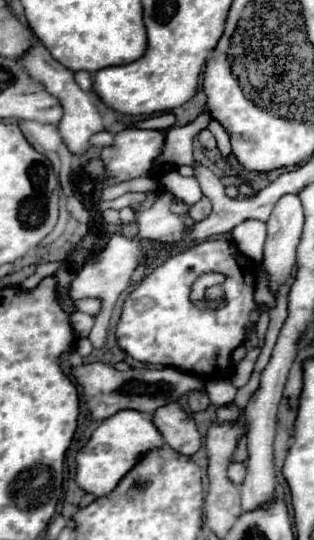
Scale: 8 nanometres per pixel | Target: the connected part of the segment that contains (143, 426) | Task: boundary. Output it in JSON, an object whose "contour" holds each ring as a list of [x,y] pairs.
{"contour":[[[119,410],[113,416],[105,418],[95,428],[89,442],[79,450],[75,458],[75,482],[83,492],[101,498],[115,488],[115,482],[119,482],[119,478],[123,478],[131,466],[135,466],[135,458],[139,458],[139,454],[145,454],[147,450],[159,446],[163,446],[163,436],[159,430],[155,430],[155,426],[151,426],[151,418],[137,410]]]}

